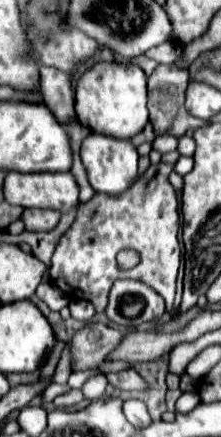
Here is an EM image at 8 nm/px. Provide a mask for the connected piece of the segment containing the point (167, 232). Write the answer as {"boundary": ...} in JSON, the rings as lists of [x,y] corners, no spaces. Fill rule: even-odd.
{"boundary":[[[151,164],[141,174],[141,178],[127,192],[123,192],[123,196],[95,194],[89,202],[81,202],[75,222],[61,236],[51,256],[51,282],[69,298],[89,300],[93,302],[97,312],[103,312],[113,282],[119,278],[133,278],[151,286],[165,300],[166,311],[175,319],[177,315],[174,300],[181,246],[177,240],[179,200],[175,188],[169,182],[171,172],[173,164]],[[123,248],[137,250],[141,258],[139,264],[127,272],[119,270],[117,266],[117,254]]]}

